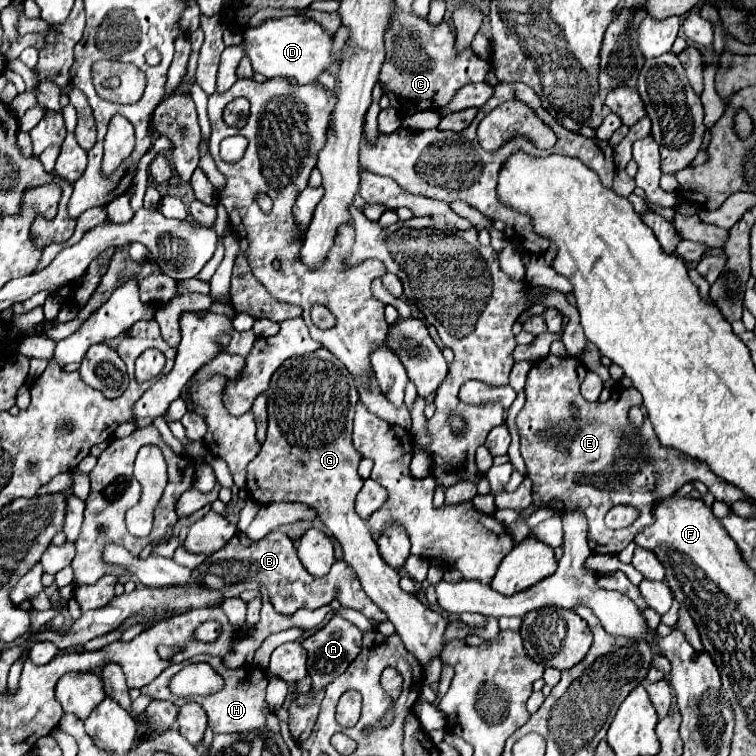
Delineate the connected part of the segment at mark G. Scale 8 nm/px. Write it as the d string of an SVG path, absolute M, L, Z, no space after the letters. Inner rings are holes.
M321 348L321 350L317 350L317 352L311 352L311 354L305 354L305 356L297 356L297 358L285 360L285 362L277 368L277 372L273 374L273 378L271 378L271 384L269 384L269 388L267 388L267 398L269 398L269 432L267 432L267 440L263 442L263 448L261 448L261 452L257 454L257 458L247 466L247 478L249 478L249 494L251 494L251 498L257 500L259 504L271 504L271 502L305 502L307 506L311 506L311 508L319 514L319 520L331 530L331 534L333 534L333 536L339 540L339 544L343 546L345 562L355 570L355 574L357 574L357 578L359 578L359 582L361 582L365 594L367 594L367 596L369 596L369 598L389 616L389 620L393 622L393 626L395 626L395 630L397 630L397 634L399 634L403 646L405 646L421 664L427 664L427 660L431 660L433 656L439 656L439 654L441 654L441 650L443 650L443 642L441 642L441 640L443 640L443 632L445 632L449 620L447 620L439 610L433 610L433 608L421 604L413 594L407 594L407 592L403 592L403 590L399 588L399 578L401 578L399 572L393 570L393 568L379 556L377 542L373 540L373 536L371 536L371 532L369 532L365 520L359 518L359 514L355 512L355 498L357 498L359 490L363 488L363 478L357 474L357 466L359 466L361 454L355 450L355 446L353 446L353 442L351 442L353 414L355 414L355 404L357 404L357 400L359 400L359 394L357 394L357 386L355 386L353 376L347 372L347 368L343 366L343 362L339 362L327 348Z

